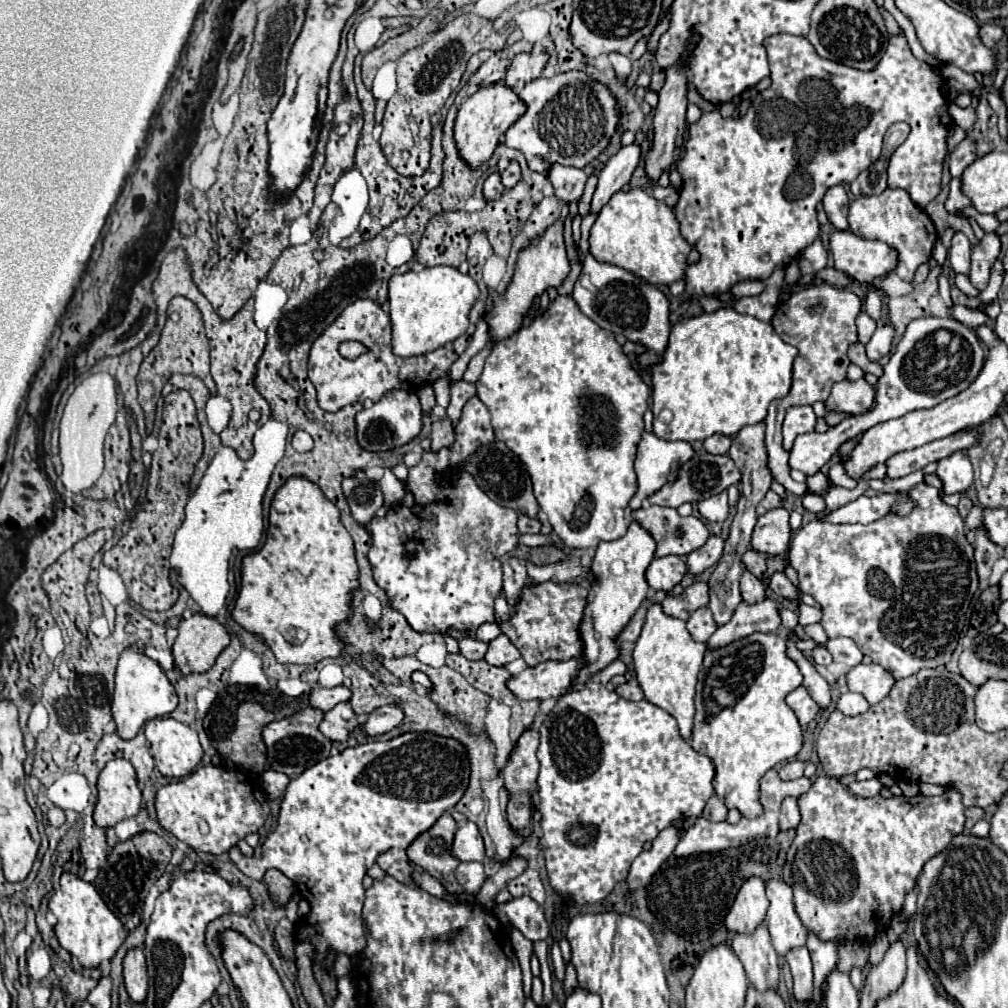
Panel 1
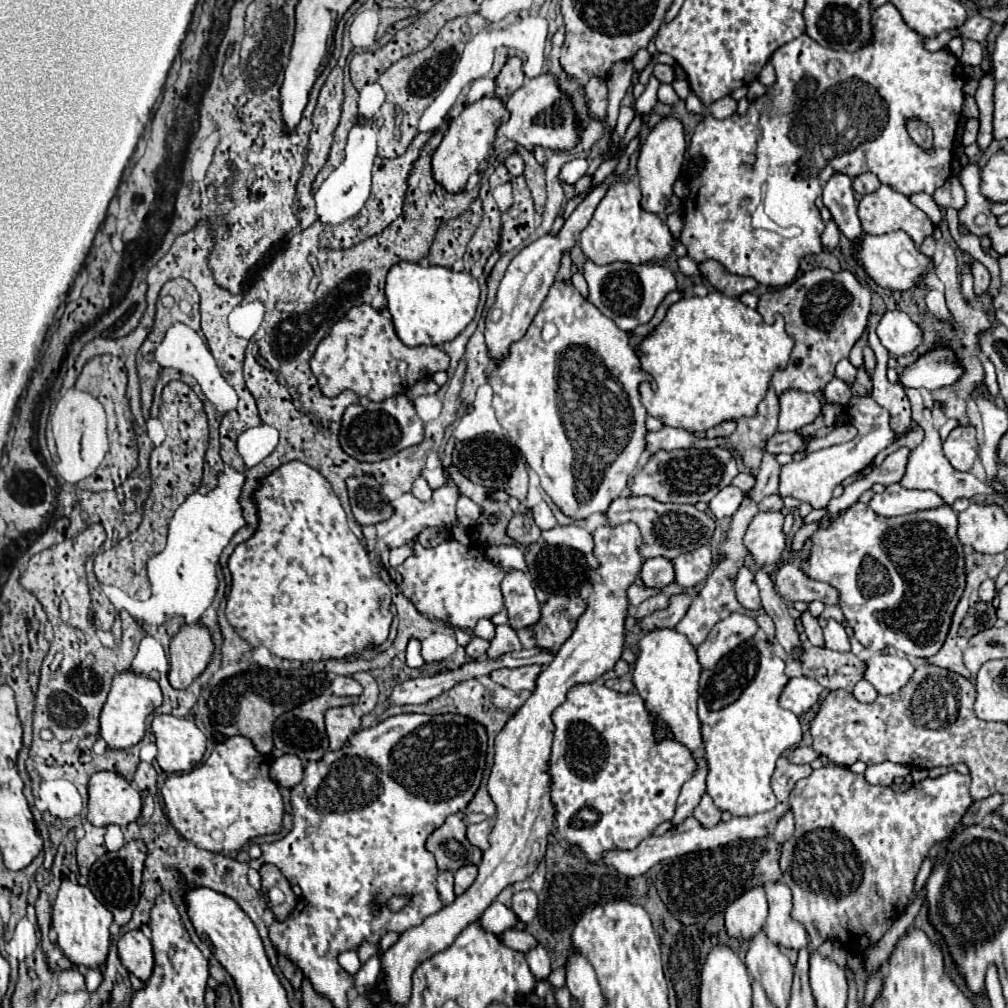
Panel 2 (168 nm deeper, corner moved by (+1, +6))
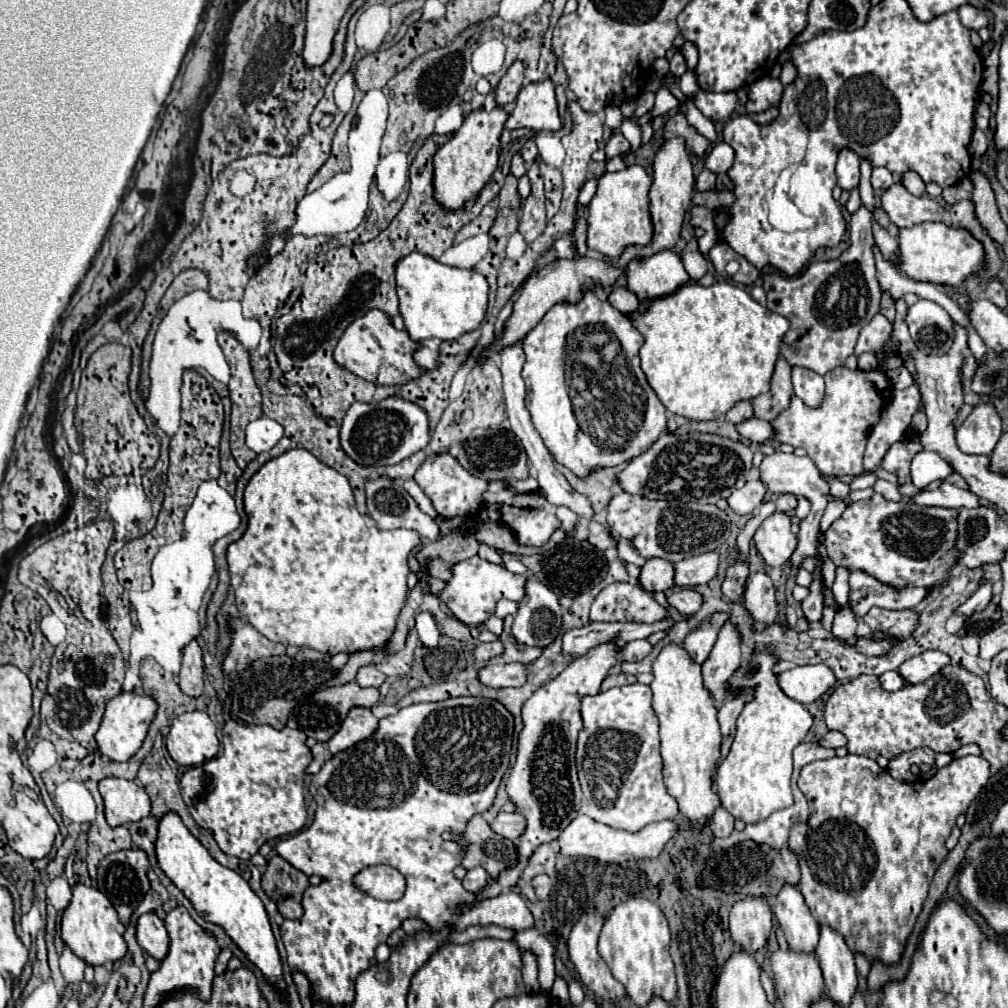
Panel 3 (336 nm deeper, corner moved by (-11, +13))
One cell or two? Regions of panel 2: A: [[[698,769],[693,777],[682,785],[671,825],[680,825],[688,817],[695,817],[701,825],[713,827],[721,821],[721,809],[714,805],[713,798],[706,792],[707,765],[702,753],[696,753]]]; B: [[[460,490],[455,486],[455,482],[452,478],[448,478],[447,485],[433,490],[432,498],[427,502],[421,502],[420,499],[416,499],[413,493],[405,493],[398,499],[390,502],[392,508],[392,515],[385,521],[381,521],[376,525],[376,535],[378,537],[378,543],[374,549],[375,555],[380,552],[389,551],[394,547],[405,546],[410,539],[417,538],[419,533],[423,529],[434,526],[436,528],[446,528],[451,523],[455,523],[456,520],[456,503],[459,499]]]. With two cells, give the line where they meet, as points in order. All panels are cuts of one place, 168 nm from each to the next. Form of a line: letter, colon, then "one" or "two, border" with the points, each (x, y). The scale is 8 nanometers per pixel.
A: two, border (706, 792), (694, 807), (692, 816)
B: one

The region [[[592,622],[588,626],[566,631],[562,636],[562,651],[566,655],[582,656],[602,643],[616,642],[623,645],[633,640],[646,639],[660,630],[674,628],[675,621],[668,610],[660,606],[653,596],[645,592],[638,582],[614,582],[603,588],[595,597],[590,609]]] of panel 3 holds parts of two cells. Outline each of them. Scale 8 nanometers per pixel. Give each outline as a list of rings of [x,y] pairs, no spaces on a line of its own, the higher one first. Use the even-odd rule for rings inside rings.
[[[614,582],[595,597],[590,609],[592,622],[652,624],[666,618],[668,610],[645,592],[638,582]]]
[[[670,615],[652,624],[631,621],[590,622],[588,626],[566,631],[562,636],[562,651],[566,655],[582,656],[602,643],[623,645],[633,640],[646,639],[660,630],[669,630],[678,624]]]

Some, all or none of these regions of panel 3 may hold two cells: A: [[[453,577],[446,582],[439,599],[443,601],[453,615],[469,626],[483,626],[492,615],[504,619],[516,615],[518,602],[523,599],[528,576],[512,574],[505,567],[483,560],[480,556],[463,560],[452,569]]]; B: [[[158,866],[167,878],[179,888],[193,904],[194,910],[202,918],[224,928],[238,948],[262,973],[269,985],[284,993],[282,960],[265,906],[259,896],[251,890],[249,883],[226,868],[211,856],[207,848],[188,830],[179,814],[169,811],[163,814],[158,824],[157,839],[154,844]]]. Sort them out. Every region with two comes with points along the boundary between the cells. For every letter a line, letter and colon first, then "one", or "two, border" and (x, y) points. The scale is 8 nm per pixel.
A: two, border (517, 603), (511, 599), (502, 598), (495, 605), (494, 614)
B: one

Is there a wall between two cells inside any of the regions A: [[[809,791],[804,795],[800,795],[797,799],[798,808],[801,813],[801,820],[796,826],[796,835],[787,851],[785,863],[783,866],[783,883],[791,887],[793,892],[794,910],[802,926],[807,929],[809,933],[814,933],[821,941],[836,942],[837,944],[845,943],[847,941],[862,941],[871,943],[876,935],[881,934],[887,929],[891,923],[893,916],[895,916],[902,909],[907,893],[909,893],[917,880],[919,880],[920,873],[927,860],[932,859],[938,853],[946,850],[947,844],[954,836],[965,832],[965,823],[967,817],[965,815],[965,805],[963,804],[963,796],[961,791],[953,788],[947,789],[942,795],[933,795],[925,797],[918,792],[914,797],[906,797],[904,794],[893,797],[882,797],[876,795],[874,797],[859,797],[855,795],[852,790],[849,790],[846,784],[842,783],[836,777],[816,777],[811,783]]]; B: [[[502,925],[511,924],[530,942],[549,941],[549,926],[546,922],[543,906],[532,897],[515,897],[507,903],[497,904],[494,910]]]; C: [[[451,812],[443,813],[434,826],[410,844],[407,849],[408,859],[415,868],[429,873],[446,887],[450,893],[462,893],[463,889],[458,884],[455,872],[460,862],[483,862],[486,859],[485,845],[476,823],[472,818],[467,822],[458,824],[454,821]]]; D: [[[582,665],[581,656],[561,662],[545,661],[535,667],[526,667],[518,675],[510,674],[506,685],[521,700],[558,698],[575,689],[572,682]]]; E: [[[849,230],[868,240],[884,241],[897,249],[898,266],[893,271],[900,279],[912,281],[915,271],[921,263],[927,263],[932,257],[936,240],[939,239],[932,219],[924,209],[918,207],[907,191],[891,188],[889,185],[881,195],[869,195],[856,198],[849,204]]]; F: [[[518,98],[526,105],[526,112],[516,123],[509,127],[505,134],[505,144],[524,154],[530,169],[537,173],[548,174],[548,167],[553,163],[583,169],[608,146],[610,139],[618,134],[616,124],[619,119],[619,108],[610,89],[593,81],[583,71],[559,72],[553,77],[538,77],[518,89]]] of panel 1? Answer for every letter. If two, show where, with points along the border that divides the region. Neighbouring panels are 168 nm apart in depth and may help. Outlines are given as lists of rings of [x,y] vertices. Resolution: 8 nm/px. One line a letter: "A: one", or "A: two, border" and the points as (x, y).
A: one
B: one
C: two, border (459, 824), (453, 837), (451, 851), (461, 861)
D: one
E: one
F: one

